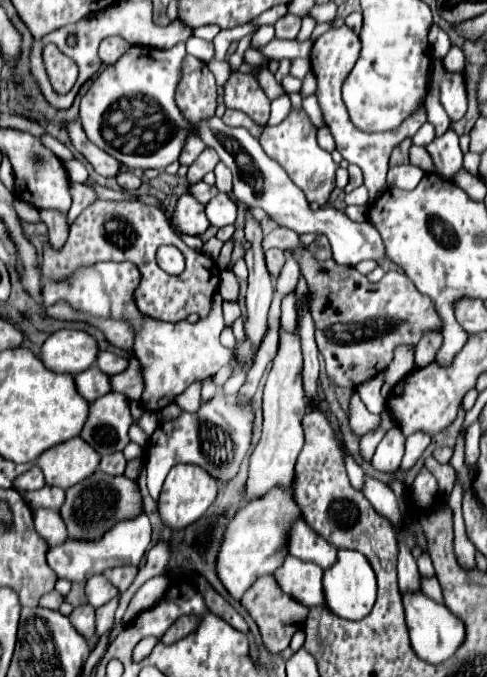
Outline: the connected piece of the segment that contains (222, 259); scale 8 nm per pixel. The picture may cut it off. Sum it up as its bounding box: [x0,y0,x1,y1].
[216,241,234,271]

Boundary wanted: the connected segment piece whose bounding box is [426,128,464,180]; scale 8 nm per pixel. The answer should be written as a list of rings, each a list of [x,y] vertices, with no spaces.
[[[450,128],[442,138],[436,138],[426,148],[428,148],[428,152],[436,164],[436,172],[442,178],[452,180],[452,176],[460,170],[462,156],[464,156],[460,146],[458,146],[458,134]]]

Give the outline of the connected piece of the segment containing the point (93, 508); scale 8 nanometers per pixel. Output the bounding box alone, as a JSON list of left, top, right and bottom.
[60,470,142,540]

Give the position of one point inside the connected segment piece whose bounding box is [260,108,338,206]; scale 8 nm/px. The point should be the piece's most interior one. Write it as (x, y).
(292, 143)

